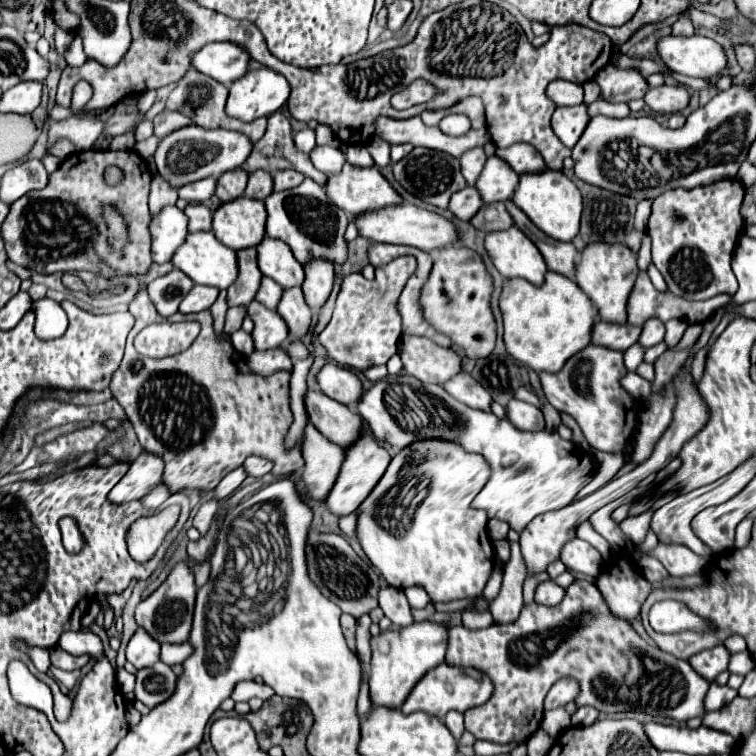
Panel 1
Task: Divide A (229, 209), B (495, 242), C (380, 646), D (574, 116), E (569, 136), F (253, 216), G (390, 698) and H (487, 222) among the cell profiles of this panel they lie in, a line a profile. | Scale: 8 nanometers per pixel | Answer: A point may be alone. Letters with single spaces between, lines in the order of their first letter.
A F
B
C G
D E
H

